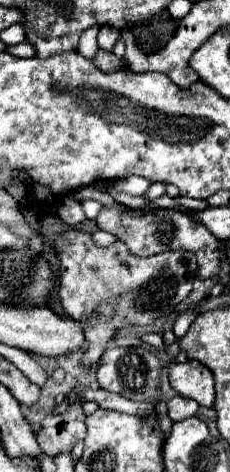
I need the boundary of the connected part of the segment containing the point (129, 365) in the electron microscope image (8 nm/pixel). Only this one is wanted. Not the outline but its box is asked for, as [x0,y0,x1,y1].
[98,347,160,403]

